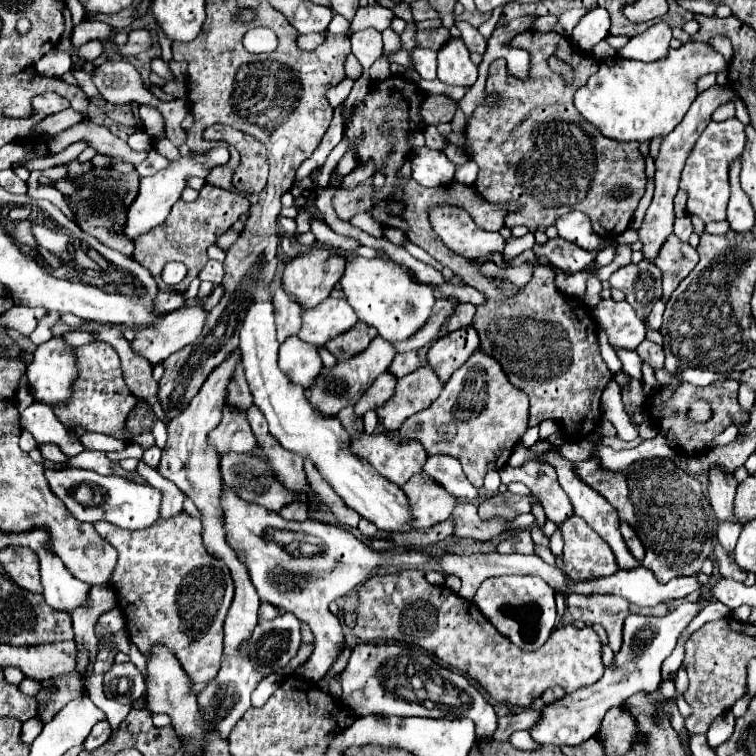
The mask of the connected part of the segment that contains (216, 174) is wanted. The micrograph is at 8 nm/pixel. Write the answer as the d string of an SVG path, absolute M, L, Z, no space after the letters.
M231 147L231 159L233 161L229 161L227 165L223 165L223 167L217 167L217 169L213 169L211 173L209 173L209 177L205 179L207 183L211 183L211 185L217 185L217 187L221 187L221 185L231 185L231 175L233 175L233 171L235 171L235 163L237 163L237 151Z

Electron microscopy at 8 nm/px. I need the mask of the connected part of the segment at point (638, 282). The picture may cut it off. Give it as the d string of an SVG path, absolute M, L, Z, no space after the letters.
M645 259L637 265L629 263L617 269L609 277L609 283L625 293L625 301L635 309L641 321L647 319L653 303L661 299L661 271Z

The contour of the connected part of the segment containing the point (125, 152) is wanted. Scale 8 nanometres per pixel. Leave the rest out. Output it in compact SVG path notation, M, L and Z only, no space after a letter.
M83 121L75 127L65 129L63 133L57 133L55 137L47 139L47 147L51 153L59 153L65 147L69 147L71 143L77 141L85 141L89 147L93 147L97 153L105 153L111 157L119 157L123 161L129 161L133 165L139 165L147 153L145 151L133 151L123 139L119 139L117 135L113 135L107 127L95 125L91 121Z

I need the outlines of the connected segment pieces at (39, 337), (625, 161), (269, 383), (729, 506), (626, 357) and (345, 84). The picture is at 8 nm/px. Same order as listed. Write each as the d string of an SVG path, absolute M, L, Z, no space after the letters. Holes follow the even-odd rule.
M47 313L47 315L43 315L43 317L39 319L37 329L35 329L33 335L29 337L31 343L40 345L45 343L45 341L49 341L49 339L53 337L53 335L51 335L51 327L53 327L53 323L57 323L57 321L59 321L59 313Z
M525 31L517 37L511 39L511 45L517 49L525 49L529 53L529 75L527 79L519 79L507 73L507 61L497 59L489 67L489 77L485 91L499 95L497 107L475 107L471 119L467 121L465 129L465 145L467 145L467 155L471 161L479 165L479 175L477 181L509 181L509 185L475 185L477 191L489 199L489 201L509 201L515 199L521 203L519 213L511 213L505 219L505 227L513 229L517 225L523 225L529 229L529 233L535 233L539 225L551 227L557 217L571 213L571 211L581 211L591 219L593 231L601 239L615 239L621 235L633 217L633 211L637 209L639 199L645 193L645 161L639 151L639 145L635 141L631 143L621 143L607 139L601 135L593 125L589 125L575 109L573 105L573 93L577 87L581 87L587 77L591 77L599 63L593 55L585 55L577 47L573 49L573 43L557 33L539 33L539 31ZM555 55L563 59L567 65L575 69L575 81L565 81L559 73L549 69L549 57ZM617 185L625 185L631 189L631 197L627 199L613 199L611 191Z
M259 285L249 295L249 309L245 311L245 319L239 331L239 351L241 363L245 369L245 377L253 395L253 403L265 415L269 423L269 433L289 451L301 455L303 459L311 459L321 477L333 487L333 491L345 501L347 507L355 509L361 517L375 523L385 533L409 531L411 513L405 493L393 485L389 479L381 477L369 461L353 453L351 437L343 429L337 417L321 417L313 411L305 397L305 389L301 385L289 383L289 377L281 373L277 365L277 349L279 341L275 337L273 323L273 291Z
M713 469L709 475L709 501L719 521L727 519L737 523L733 515L733 499L737 489L737 479L731 473L721 473L721 469Z
M619 349L617 355L619 355L621 363L623 363L623 371L625 371L627 375L631 375L633 379L637 379L639 383L643 383L643 379L641 379L641 359L639 359L639 355L637 355L635 351L627 351L627 349Z
M346 77L341 83L331 87L326 94L326 98L333 108L341 104L349 95L354 81Z

